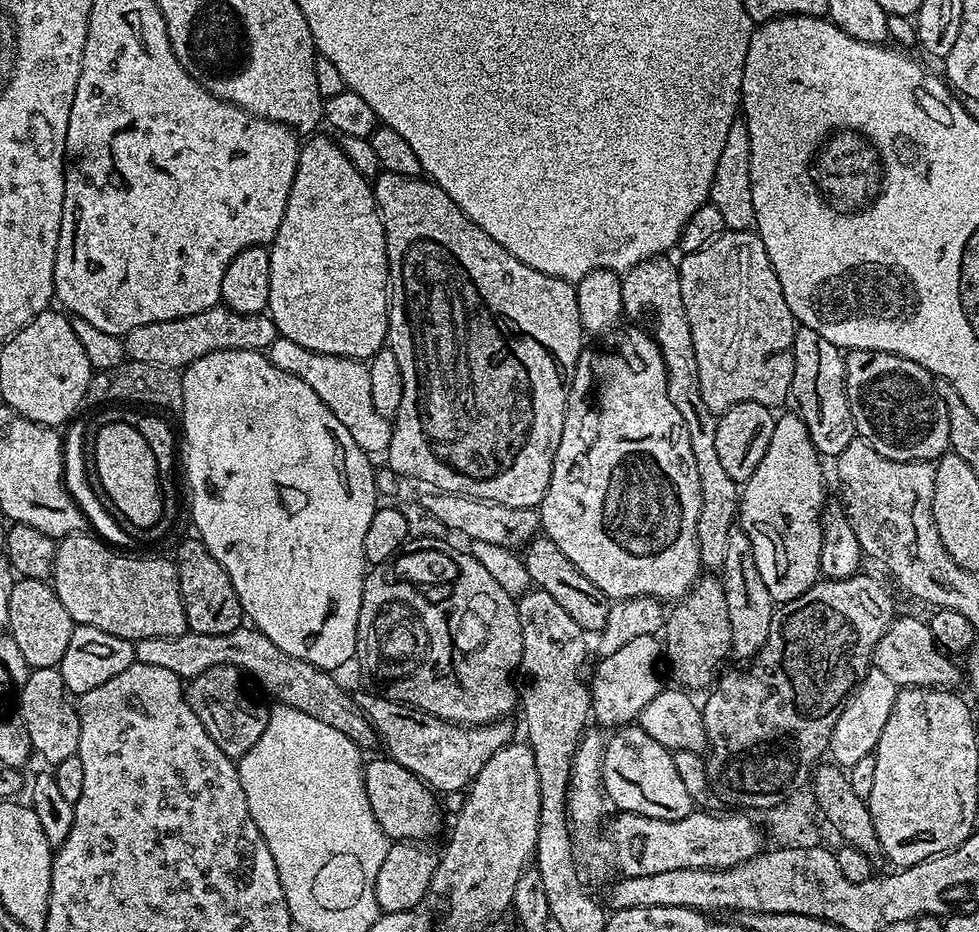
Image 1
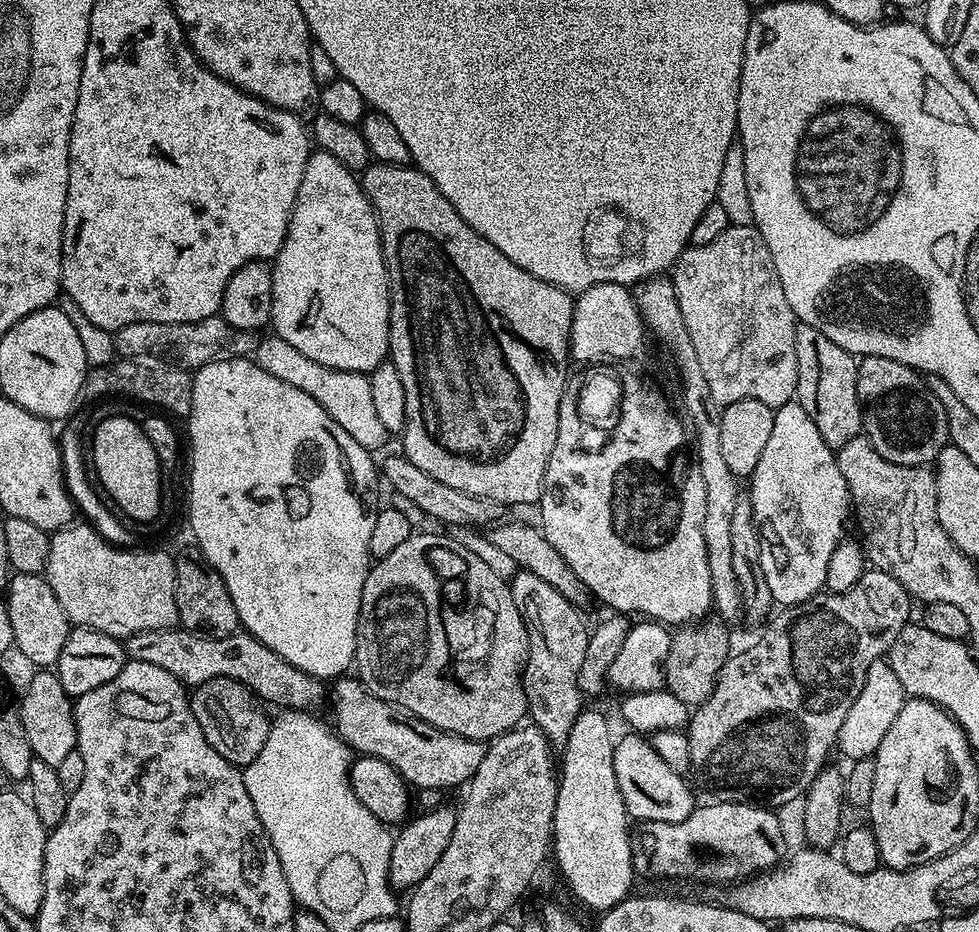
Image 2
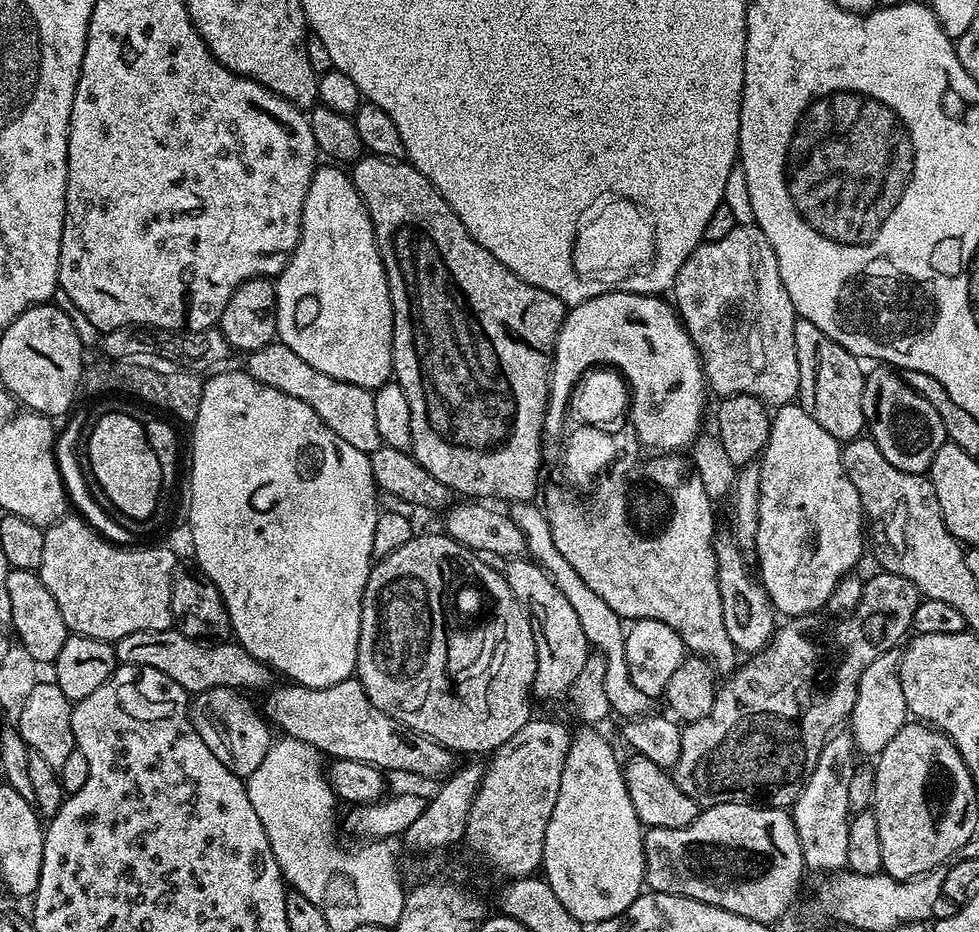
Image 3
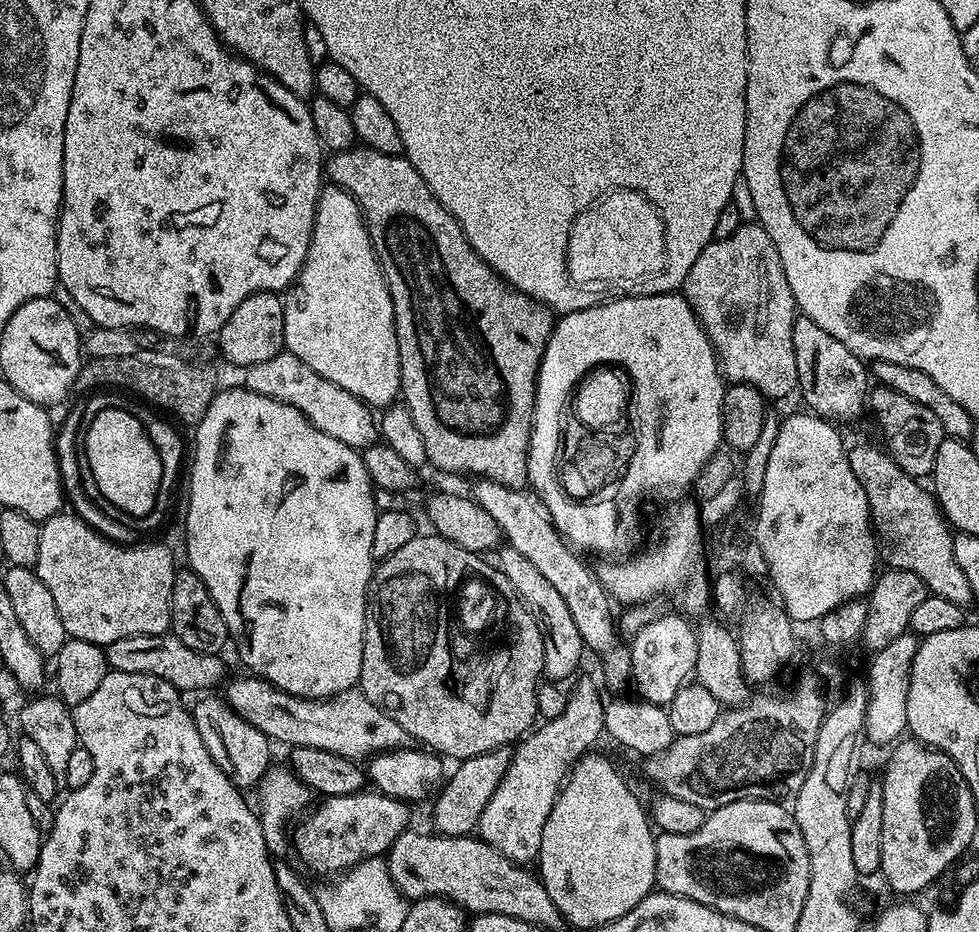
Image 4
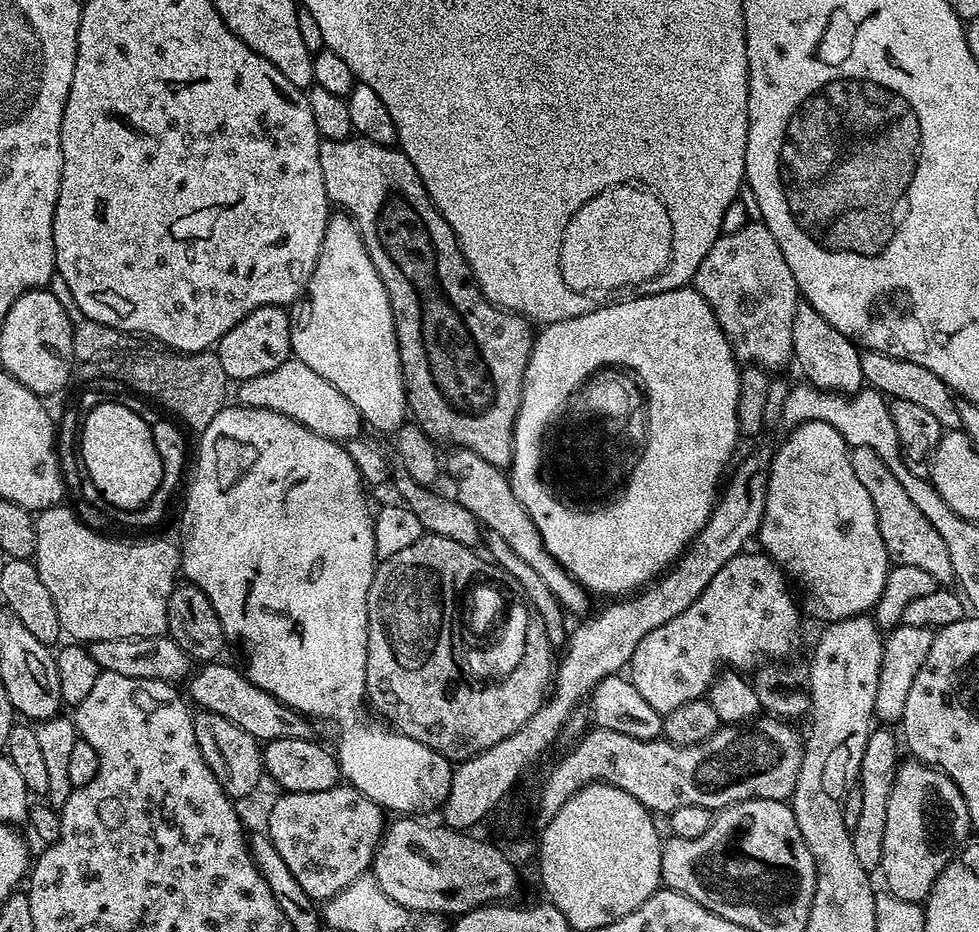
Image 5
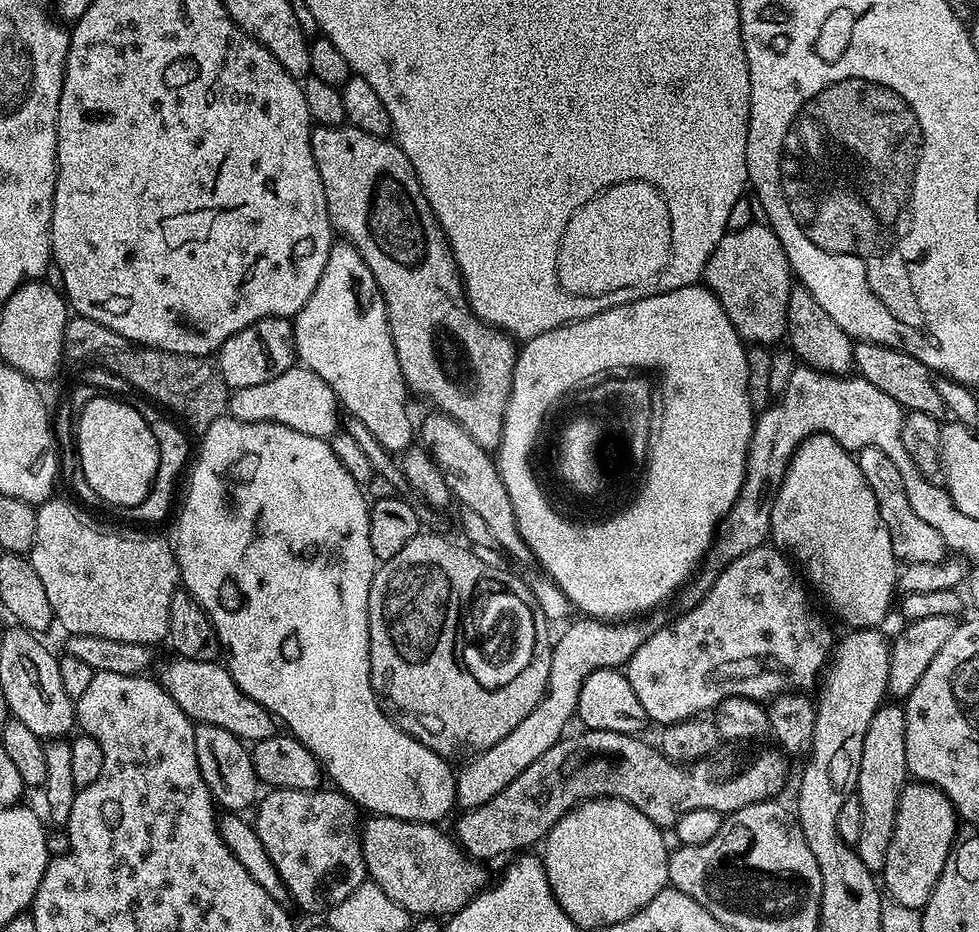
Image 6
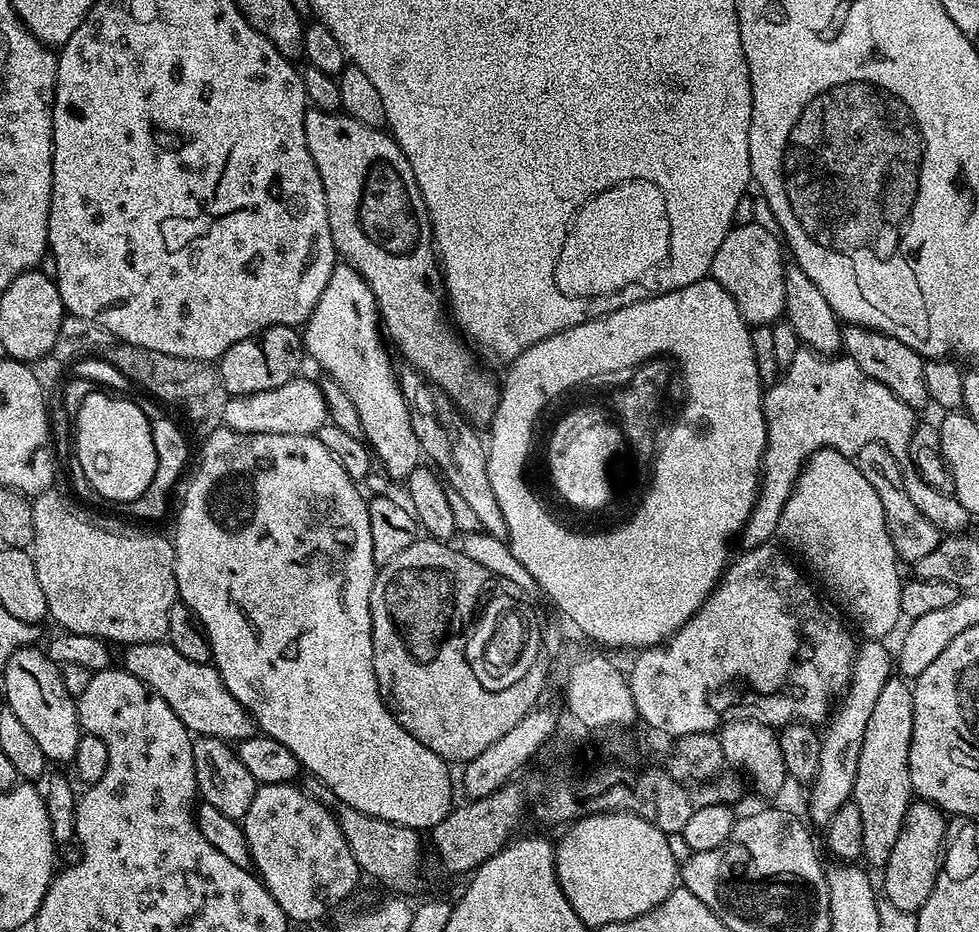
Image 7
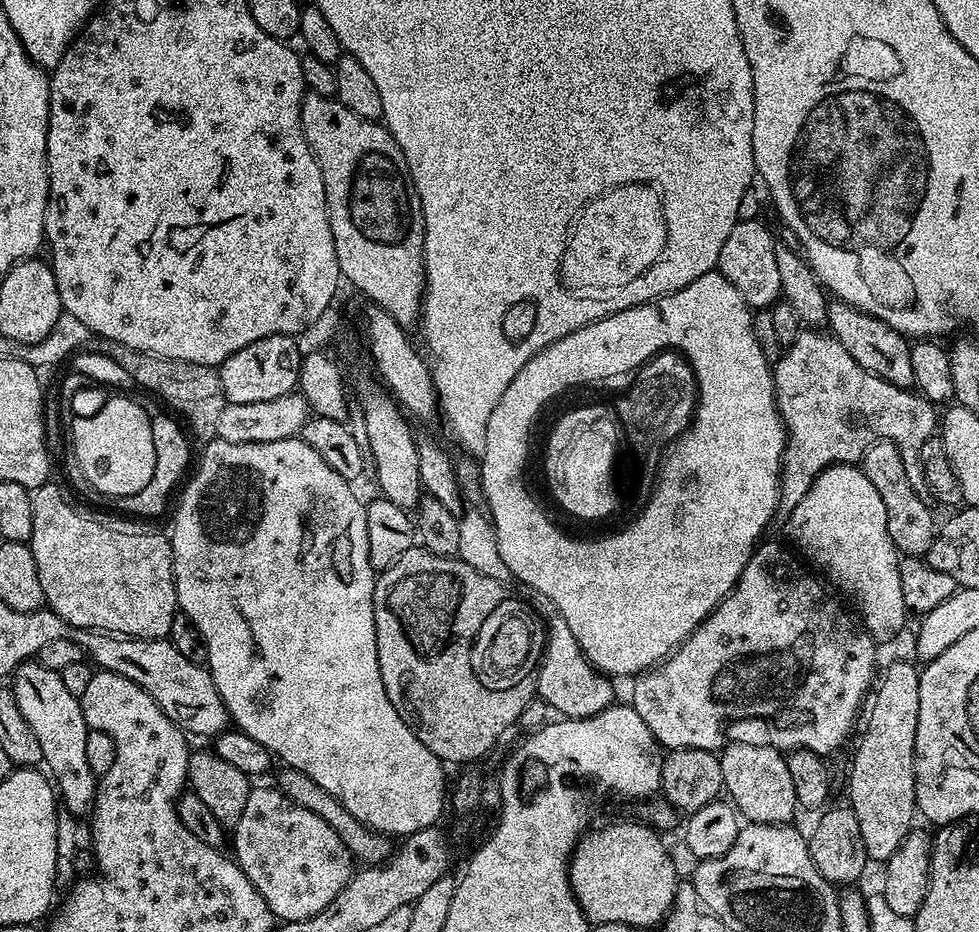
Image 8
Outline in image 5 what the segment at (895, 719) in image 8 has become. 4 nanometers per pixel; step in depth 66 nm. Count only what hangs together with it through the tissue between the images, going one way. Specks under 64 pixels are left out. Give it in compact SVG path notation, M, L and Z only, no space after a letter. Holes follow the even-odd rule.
M873 727L872 733L868 735L866 750L862 754L862 766L860 767L860 779L858 781L858 787L862 794L862 810L858 813L858 822L850 829L854 854L858 857L858 862L862 862L862 866L869 874L875 873L880 866L882 838L886 834L886 802L888 801L890 790L894 786L894 778L896 777L896 769L898 767L898 759L896 760L896 740L898 744L898 736L897 733L895 736L888 728L891 727Z

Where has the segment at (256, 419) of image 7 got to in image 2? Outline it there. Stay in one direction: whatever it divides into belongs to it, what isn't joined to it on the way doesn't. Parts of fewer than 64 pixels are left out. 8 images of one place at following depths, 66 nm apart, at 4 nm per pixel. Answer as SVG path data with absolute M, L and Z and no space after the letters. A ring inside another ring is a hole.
M275 334L266 335L260 339L254 353L254 359L262 370L274 374L274 378L282 378L282 382L290 382L290 386L298 386L298 390L306 390L358 446L369 450L377 450L390 440L386 426L382 426L378 414L374 410L374 401L370 395L368 376L362 372L347 372L330 366L322 366L322 362L314 362L314 358L306 358L299 350L294 350L290 342L286 342Z

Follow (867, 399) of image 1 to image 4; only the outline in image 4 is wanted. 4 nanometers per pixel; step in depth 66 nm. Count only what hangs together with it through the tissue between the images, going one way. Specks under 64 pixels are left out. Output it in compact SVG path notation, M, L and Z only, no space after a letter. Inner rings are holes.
M873 387L870 392L870 406L871 402L876 424L884 435L882 444L888 455L907 476L927 477L931 473L938 446L946 438L944 427L938 422L938 418L934 418L934 414L926 410L926 406L914 402L914 398L906 398L906 394L898 394L898 390L893 388Z

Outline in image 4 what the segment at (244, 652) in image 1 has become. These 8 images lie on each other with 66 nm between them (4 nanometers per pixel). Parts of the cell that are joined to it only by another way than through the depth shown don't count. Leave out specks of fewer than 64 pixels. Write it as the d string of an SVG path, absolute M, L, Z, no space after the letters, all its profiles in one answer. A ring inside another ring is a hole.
M174 634L118 638L113 644L107 645L106 655L109 669L130 674L145 672L148 676L157 676L170 682L185 693L196 692L199 688L208 688L211 684L218 683L224 672L224 664L219 660L219 655L195 652Z

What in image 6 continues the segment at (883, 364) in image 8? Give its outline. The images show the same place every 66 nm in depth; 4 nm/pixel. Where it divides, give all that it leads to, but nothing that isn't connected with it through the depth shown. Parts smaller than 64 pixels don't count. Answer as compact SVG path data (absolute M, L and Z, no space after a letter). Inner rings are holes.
M861 340L852 345L852 363L855 371L866 378L866 382L878 386L882 394L890 394L890 398L894 398L894 402L898 402L908 412L921 412L934 417L939 417L944 412L942 394L938 394L936 389L934 373L931 368L918 362L918 358L897 348L887 348Z

